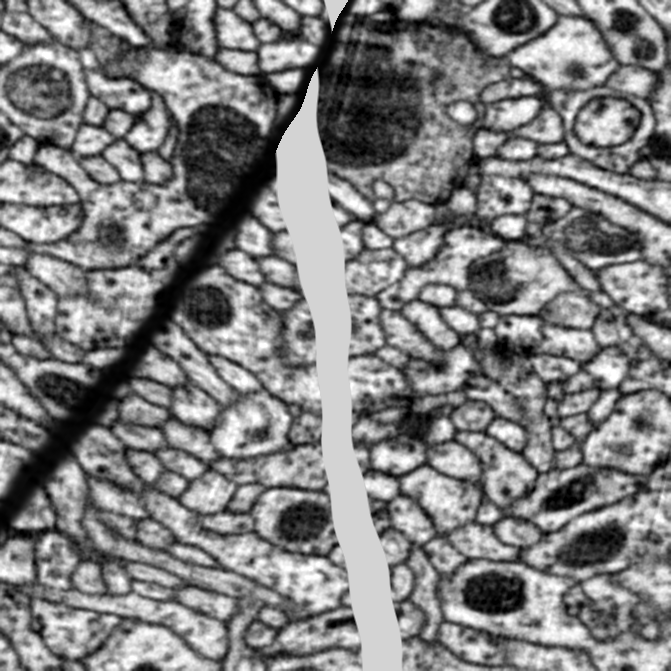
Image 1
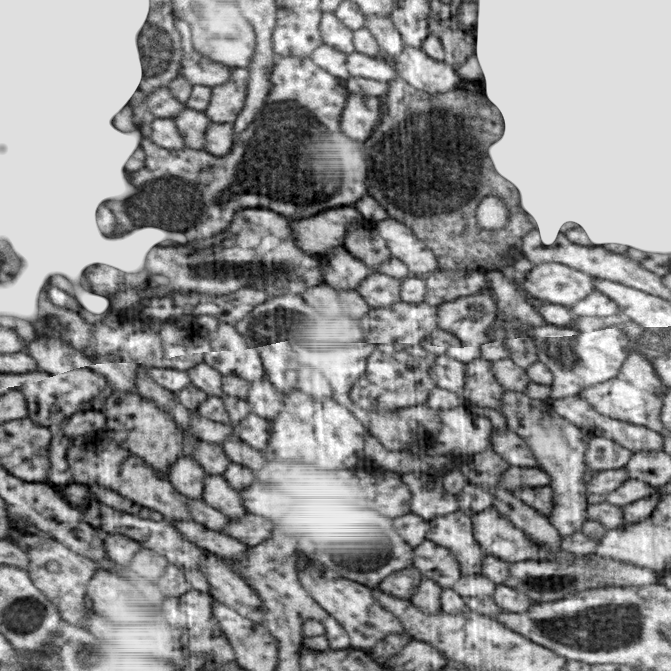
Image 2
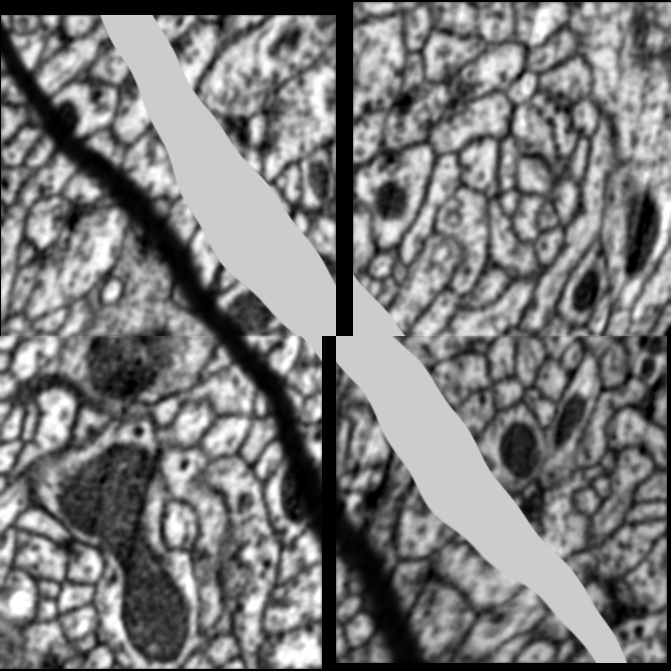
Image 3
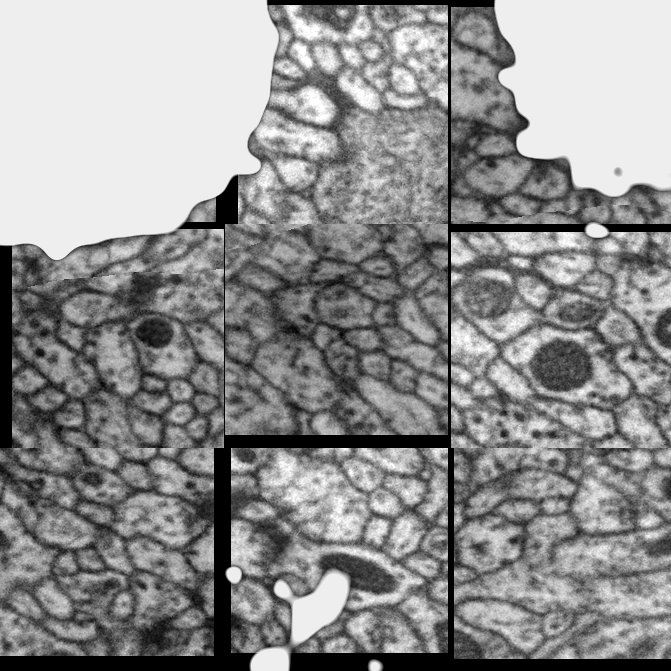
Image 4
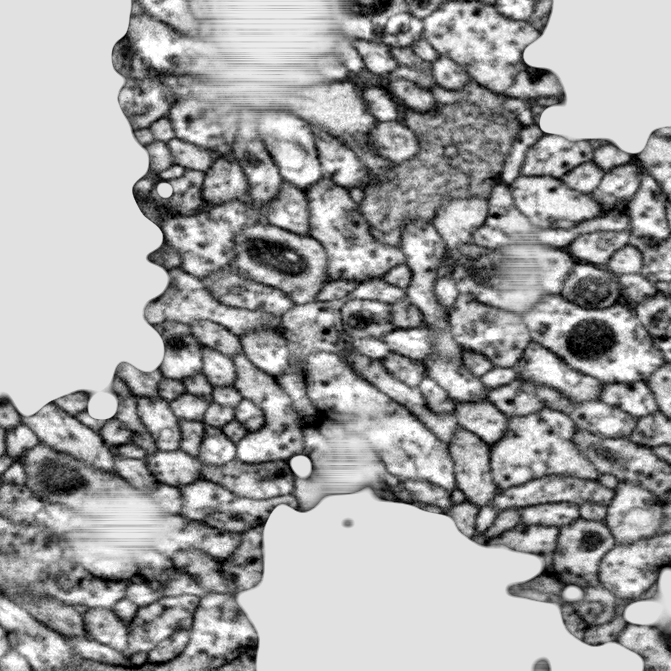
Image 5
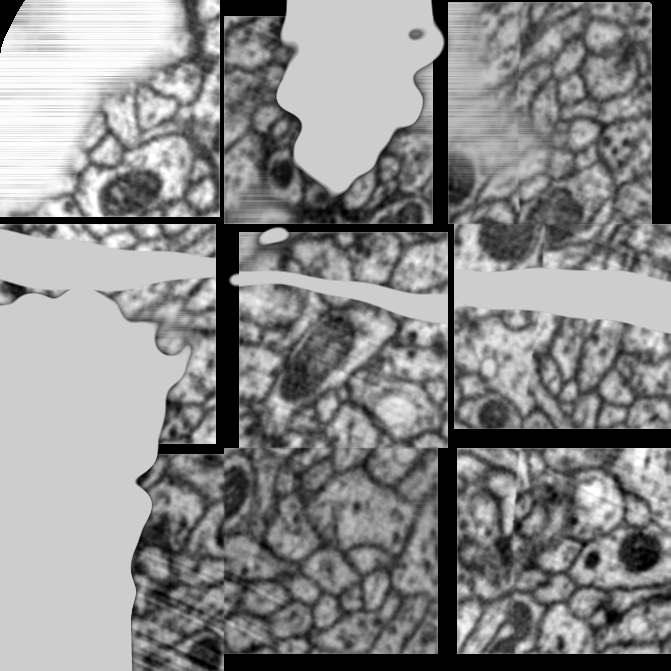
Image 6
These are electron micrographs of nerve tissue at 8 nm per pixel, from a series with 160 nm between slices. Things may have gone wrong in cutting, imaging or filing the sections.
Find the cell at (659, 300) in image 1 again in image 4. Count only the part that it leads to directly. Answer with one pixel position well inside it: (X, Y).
(614, 326)

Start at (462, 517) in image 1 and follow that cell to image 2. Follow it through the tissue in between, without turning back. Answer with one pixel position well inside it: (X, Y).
(454, 532)

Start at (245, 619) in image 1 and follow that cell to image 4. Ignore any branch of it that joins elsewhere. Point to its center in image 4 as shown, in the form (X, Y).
(242, 548)

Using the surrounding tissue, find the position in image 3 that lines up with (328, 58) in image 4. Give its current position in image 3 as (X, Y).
(13, 382)

